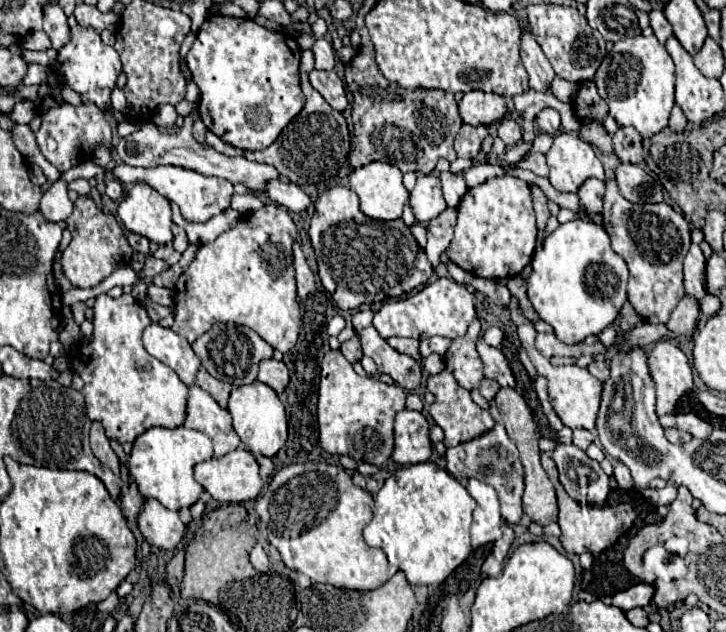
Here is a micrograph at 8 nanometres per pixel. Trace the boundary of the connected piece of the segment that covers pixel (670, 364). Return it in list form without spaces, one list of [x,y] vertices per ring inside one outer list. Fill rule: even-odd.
[[[658,341],[648,351],[648,369],[656,385],[656,413],[671,414],[676,401],[694,387],[692,367],[686,355],[668,341]]]

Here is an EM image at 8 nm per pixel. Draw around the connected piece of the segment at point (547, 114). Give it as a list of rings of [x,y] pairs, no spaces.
[[[542,109],[536,117],[536,123],[540,127],[542,133],[550,133],[556,135],[560,131],[560,115],[554,109]]]

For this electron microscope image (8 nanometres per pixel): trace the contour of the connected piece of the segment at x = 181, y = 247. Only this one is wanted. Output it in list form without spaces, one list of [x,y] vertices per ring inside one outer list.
[[[172,225],[172,233],[174,233],[174,249],[184,253],[188,249],[188,245],[190,245],[188,237],[186,237],[186,231],[182,227],[178,227],[178,225]]]

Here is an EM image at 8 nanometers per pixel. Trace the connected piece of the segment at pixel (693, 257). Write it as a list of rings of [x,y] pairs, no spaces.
[[[692,245],[686,259],[684,259],[684,291],[688,297],[696,297],[698,305],[702,303],[704,295],[708,293],[704,289],[704,277],[706,277],[706,259],[698,245]]]

